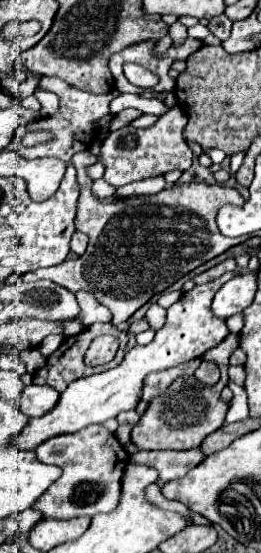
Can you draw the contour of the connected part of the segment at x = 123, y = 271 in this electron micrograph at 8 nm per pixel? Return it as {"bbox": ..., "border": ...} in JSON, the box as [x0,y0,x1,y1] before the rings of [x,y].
{"bbox":[21,151,245,325],"border":[[[91,151],[77,153],[71,163],[77,169],[81,185],[75,227],[77,231],[85,231],[89,235],[87,253],[77,259],[67,259],[61,265],[27,273],[21,281],[29,283],[49,279],[73,293],[81,289],[89,291],[99,303],[109,307],[113,313],[113,325],[127,321],[155,293],[165,291],[195,267],[241,243],[241,239],[227,239],[219,235],[215,223],[219,207],[227,203],[245,203],[241,193],[233,187],[183,183],[165,187],[155,195],[97,199],[91,191],[93,179],[87,175],[87,167],[95,163]]]}

